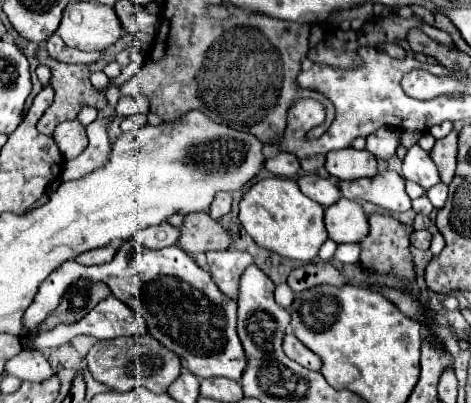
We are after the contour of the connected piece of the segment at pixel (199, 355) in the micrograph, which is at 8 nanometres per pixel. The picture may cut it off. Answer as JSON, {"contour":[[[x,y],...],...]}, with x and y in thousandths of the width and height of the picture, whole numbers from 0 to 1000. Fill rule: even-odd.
{"contour":[[[268,596],[229,655],[174,665],[174,655],[157,645],[136,650],[127,670],[110,675],[85,705],[85,730],[76,730],[72,749],[55,769],[47,794],[55,839],[72,839],[81,829],[81,804],[123,759],[136,720],[166,690],[225,700],[238,730],[272,754],[314,804],[323,839],[378,878],[391,893],[386,908],[412,933],[476,933],[501,948],[514,938],[527,893],[501,829],[501,749],[476,734],[450,700],[446,680],[378,610],[314,620],[293,600]]]}

